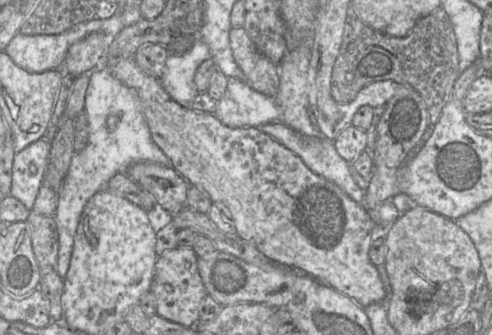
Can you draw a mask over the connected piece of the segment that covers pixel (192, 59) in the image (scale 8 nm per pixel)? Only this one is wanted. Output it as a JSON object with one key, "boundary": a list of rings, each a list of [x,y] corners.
{"boundary":[[[195,38],[192,47],[184,54],[170,53],[162,77],[159,79],[165,91],[179,105],[190,108],[198,94],[194,83],[200,64],[211,58],[208,46]]]}

